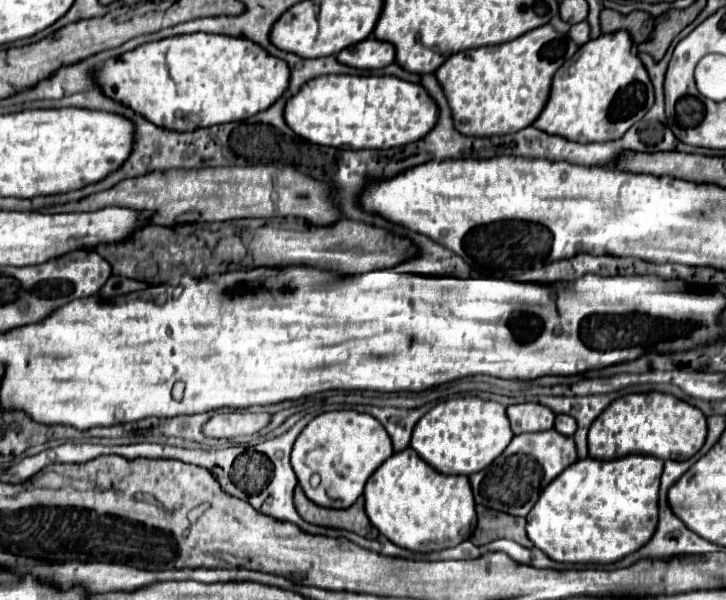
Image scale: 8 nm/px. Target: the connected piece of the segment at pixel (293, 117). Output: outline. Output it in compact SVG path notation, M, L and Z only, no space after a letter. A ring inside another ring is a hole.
M320 76L306 82L298 94L294 94L284 106L284 122L300 138L332 146L338 150L362 150L362 148L394 148L408 142L416 142L422 134L428 134L432 122L436 122L436 104L420 86L404 82L394 76Z

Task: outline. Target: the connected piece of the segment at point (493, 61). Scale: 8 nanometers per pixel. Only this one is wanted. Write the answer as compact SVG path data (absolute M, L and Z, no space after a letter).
M544 24L500 46L482 46L452 54L434 76L446 94L454 126L460 134L480 138L514 134L538 118L550 94L552 74L576 50L578 46L566 34Z

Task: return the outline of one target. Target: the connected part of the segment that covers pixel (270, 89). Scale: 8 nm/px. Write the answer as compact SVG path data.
M186 34L142 44L94 68L94 84L104 96L124 104L148 122L174 132L250 118L276 102L288 88L288 64L246 38Z

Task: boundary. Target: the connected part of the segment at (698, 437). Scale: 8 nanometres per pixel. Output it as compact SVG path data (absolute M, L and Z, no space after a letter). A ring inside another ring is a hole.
M648 392L648 394L626 394L614 400L588 432L588 448L592 458L622 458L628 454L650 454L662 460L688 460L694 456L706 440L706 416L678 400L672 394Z

